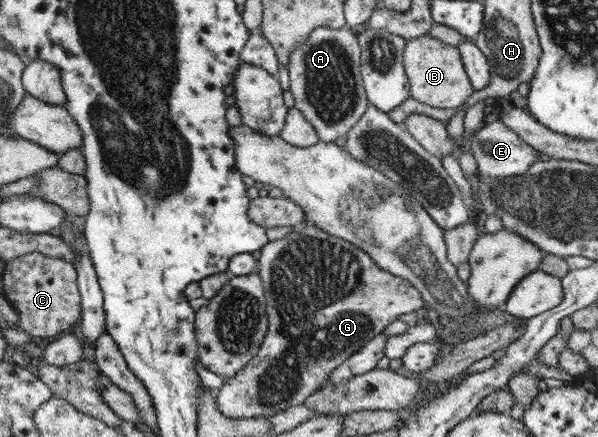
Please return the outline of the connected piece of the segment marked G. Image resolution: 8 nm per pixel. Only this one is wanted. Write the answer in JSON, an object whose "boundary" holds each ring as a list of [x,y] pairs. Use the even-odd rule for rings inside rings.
{"boundary":[[[308,226],[301,232],[290,232],[281,240],[269,241],[268,244],[265,244],[261,250],[257,270],[259,271],[258,275],[262,278],[264,286],[269,327],[267,328],[267,335],[265,335],[263,339],[263,344],[260,346],[259,352],[248,362],[248,365],[235,376],[224,378],[223,386],[215,394],[217,408],[220,409],[223,416],[231,419],[254,419],[273,416],[278,412],[287,410],[290,406],[303,405],[309,395],[323,386],[328,374],[334,368],[337,368],[342,362],[345,362],[352,354],[355,354],[366,342],[369,342],[377,335],[383,334],[385,329],[397,319],[398,316],[414,311],[422,312],[422,307],[425,305],[422,294],[408,280],[395,276],[375,266],[375,262],[373,262],[363,250],[350,244],[347,240],[333,236],[315,226]]]}

